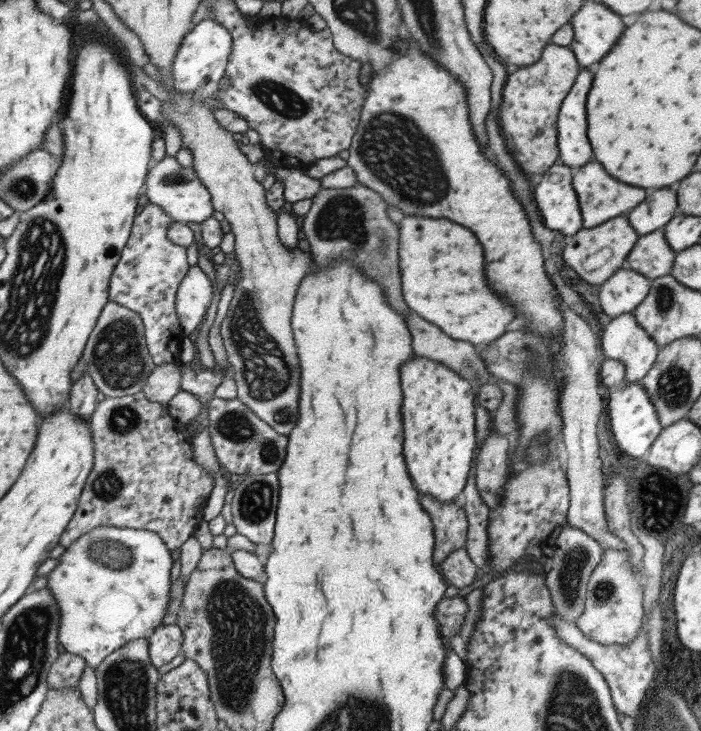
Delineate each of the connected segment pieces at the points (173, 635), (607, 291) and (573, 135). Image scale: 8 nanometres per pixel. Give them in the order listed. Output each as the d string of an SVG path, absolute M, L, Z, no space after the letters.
M176 625L159 626L147 638L148 657L157 669L175 658L182 650L182 633Z
M623 266L600 284L598 300L601 310L610 317L632 312L649 289L649 278Z
M581 70L561 102L556 120L558 163L576 169L591 160L591 148L585 138L585 96L591 86L591 72Z

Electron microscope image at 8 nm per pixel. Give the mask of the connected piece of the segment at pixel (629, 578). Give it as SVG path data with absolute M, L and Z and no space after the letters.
M603 549L601 559L589 575L584 607L573 624L589 640L599 644L629 644L639 632L643 609L642 583L637 581L629 563L627 551Z

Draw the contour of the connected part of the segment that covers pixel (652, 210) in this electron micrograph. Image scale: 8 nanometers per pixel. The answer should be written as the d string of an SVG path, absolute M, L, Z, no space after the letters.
M653 190L641 204L628 211L625 216L639 237L662 229L677 213L676 196L673 190Z

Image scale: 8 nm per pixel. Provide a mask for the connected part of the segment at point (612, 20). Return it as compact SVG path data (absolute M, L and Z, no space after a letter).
M585 2L579 12L573 14L571 26L573 40L569 48L575 54L577 64L581 68L589 66L589 70L611 50L623 30L621 18L617 14L593 2Z

